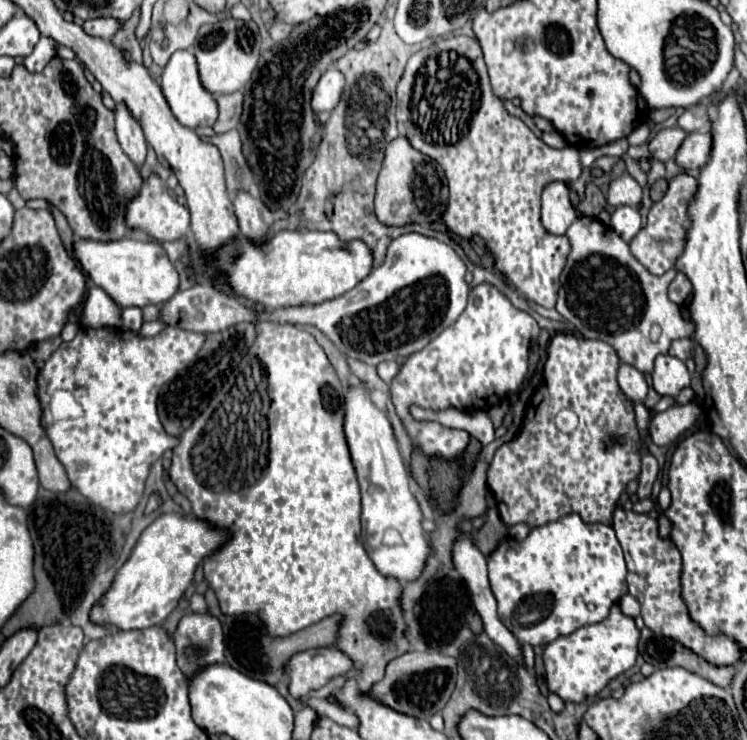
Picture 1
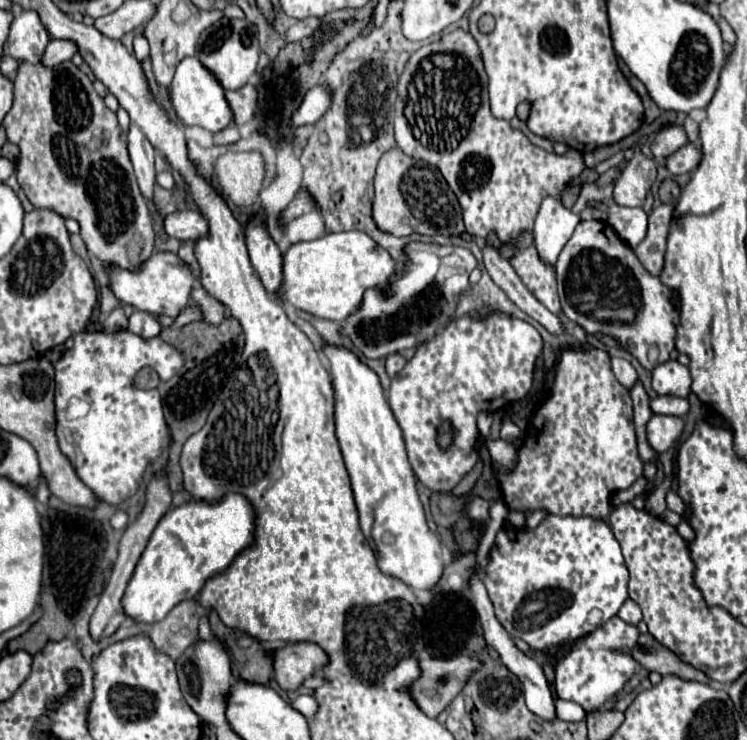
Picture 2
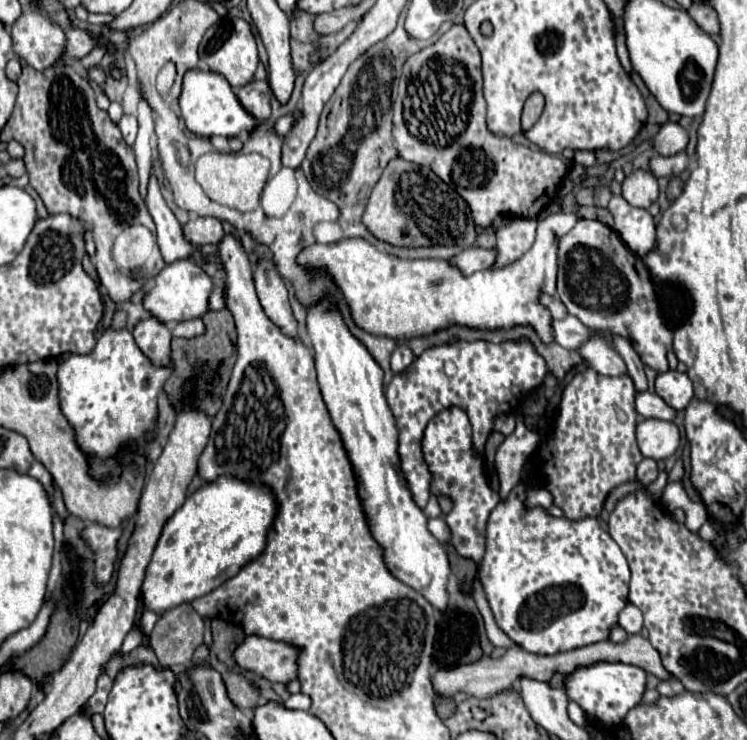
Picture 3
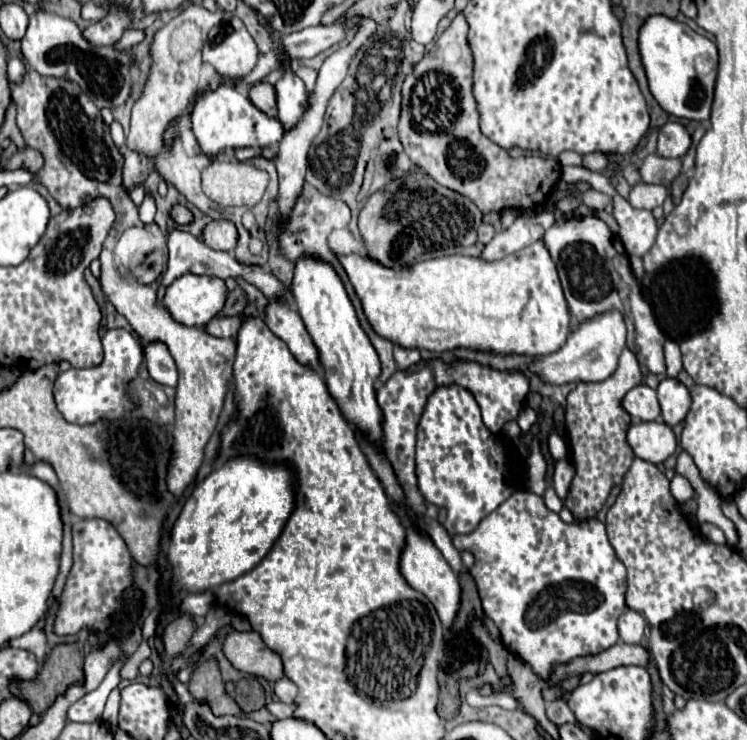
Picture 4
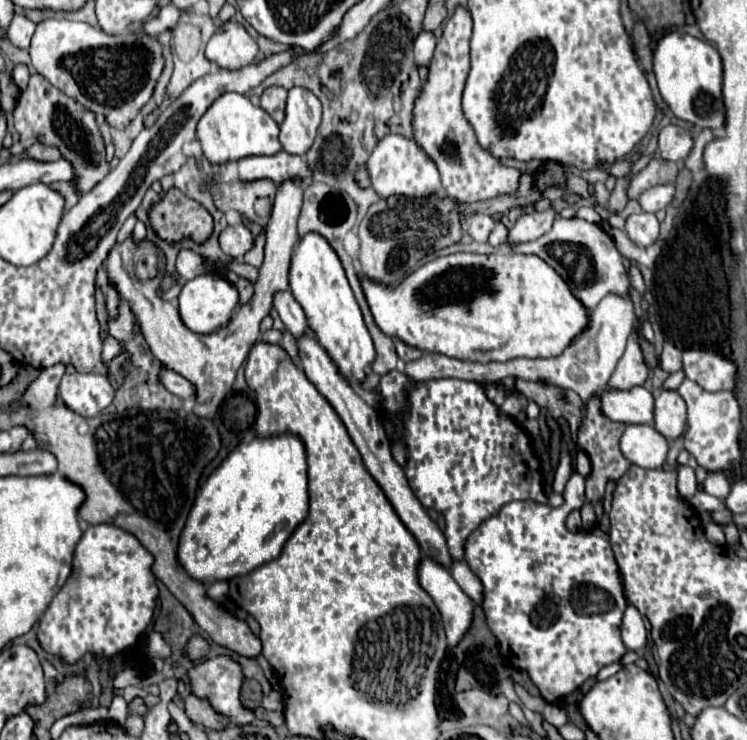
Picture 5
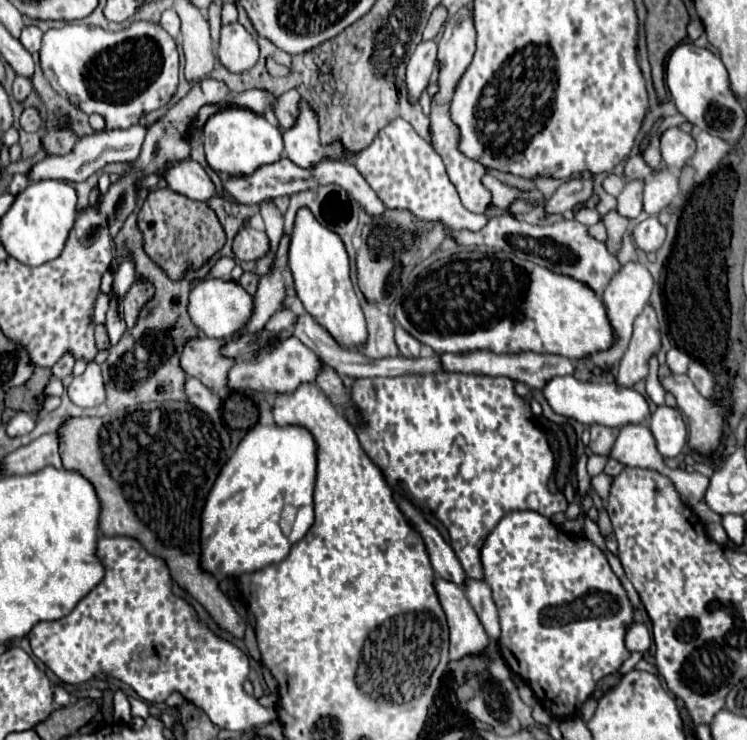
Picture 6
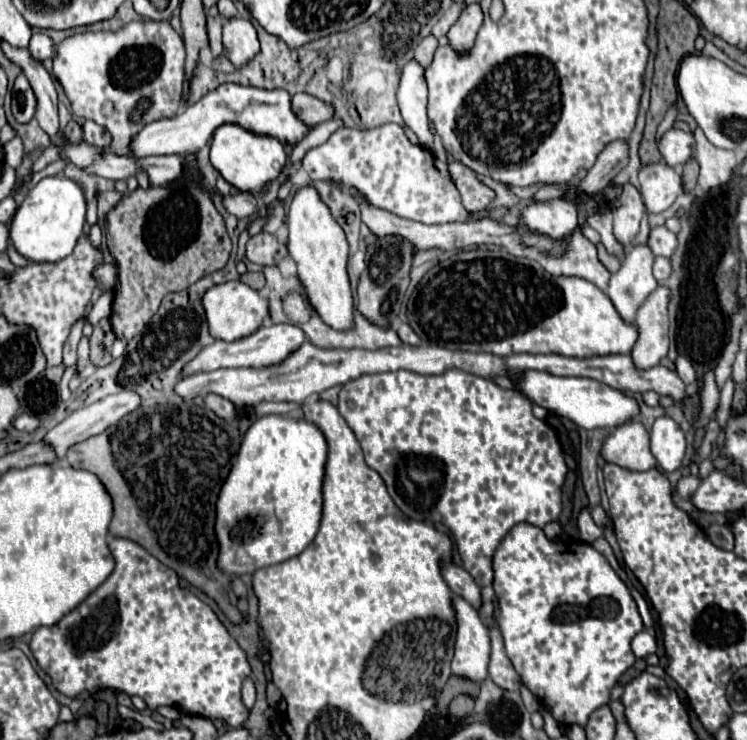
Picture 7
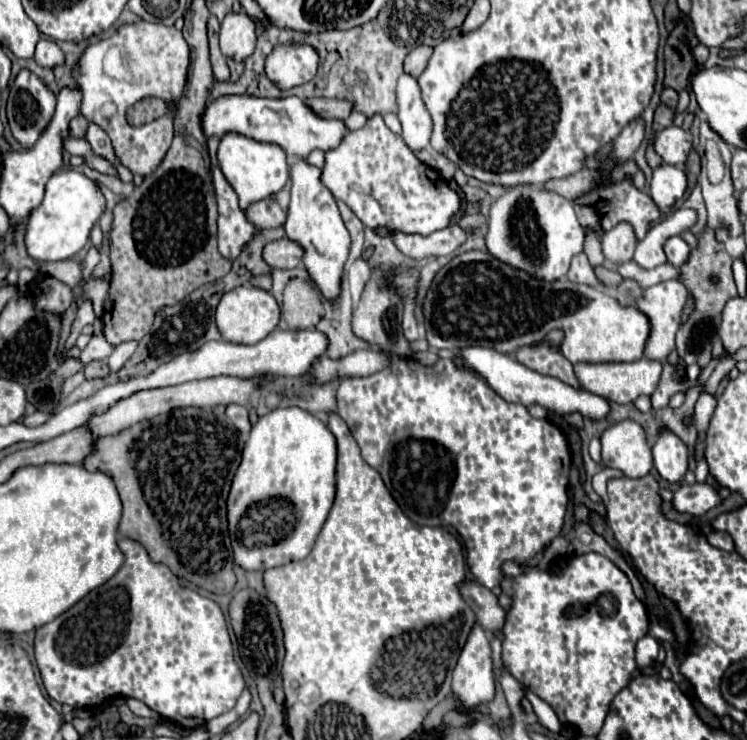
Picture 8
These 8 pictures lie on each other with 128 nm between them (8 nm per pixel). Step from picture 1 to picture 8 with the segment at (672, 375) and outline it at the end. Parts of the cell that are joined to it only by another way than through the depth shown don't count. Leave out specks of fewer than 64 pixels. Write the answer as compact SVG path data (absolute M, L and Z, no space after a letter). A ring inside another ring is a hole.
M660 430L652 446L654 466L666 482L678 482L688 470L688 448L686 444L670 430Z

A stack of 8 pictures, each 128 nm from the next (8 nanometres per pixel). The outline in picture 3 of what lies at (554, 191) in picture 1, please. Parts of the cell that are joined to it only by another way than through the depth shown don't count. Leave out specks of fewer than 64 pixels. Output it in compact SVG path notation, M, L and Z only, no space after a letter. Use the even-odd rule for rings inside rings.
M572 212L548 214L538 220L538 236L534 246L512 266L494 268L474 272L472 276L464 278L452 264L446 260L404 260L386 252L380 252L374 244L364 238L342 238L334 244L312 244L300 252L296 262L302 268L310 270L326 270L332 282L340 288L354 324L370 334L382 334L394 340L404 340L412 336L426 336L448 324L464 324L470 328L508 328L508 326L524 326L532 324L538 336L548 344L552 340L552 316L540 304L538 294L544 290L548 294L556 292L556 254L560 236L570 232L576 224L578 216Z

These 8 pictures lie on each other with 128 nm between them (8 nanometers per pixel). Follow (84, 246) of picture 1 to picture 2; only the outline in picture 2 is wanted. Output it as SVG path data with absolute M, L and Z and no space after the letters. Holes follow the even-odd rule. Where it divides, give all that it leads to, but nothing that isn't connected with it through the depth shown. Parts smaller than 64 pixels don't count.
M154 252L136 270L126 270L116 264L102 264L102 270L108 276L108 286L120 304L136 306L136 310L150 314L166 314L172 318L176 318L176 314L188 306L194 276L190 268L172 252Z

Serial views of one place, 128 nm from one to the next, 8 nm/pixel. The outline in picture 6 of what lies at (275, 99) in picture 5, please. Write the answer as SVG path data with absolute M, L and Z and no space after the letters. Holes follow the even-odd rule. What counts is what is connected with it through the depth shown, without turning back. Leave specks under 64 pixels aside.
M288 90L284 92L282 96L278 96L272 104L272 112L278 120L278 124L286 130L290 126L294 126L296 122L296 116L298 116L298 100L300 100L300 94L296 90Z

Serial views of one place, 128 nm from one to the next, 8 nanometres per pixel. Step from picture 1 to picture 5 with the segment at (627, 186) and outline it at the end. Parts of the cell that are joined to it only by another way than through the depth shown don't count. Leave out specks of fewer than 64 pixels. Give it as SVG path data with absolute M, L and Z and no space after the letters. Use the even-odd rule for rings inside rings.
M672 184L652 186L638 198L638 204L642 206L644 212L658 212L658 210L666 208L672 202L672 198L674 198L674 186Z

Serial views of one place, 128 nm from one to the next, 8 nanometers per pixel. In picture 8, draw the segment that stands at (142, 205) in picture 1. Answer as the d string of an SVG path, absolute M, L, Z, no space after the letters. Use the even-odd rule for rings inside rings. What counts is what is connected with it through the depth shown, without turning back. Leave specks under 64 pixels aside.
M280 238L264 246L262 258L270 268L296 268L302 260L302 248L288 238Z

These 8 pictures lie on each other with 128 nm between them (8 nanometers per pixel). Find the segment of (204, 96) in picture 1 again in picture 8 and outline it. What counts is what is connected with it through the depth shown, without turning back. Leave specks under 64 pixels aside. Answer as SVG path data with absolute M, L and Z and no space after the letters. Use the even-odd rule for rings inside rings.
M228 132L222 136L218 146L218 164L238 194L240 208L246 208L248 204L268 198L274 192L280 192L288 182L288 164L286 164L286 152L278 144L264 144L256 142L252 138L246 138L236 132Z

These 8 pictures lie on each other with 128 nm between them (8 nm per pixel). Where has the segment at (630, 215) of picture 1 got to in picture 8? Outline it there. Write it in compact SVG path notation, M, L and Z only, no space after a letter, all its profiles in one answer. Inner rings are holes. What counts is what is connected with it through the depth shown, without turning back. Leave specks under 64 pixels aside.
M672 236L664 242L664 254L666 254L670 264L680 268L686 262L688 254L690 254L690 246L680 236Z

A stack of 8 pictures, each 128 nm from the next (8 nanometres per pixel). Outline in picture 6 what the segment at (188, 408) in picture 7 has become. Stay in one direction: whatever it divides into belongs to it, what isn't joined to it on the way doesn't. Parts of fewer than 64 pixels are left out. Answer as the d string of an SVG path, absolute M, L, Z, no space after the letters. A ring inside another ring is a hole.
M162 402L168 408L160 408L160 420L148 418L146 412L152 412L154 404L144 404L136 408L126 408L122 412L108 414L108 450L100 450L98 436L102 428L102 418L68 418L60 424L56 434L60 436L60 458L66 470L82 474L96 490L100 500L98 530L104 536L130 536L136 538L148 552L162 558L168 564L172 580L182 586L192 598L196 598L210 618L226 632L236 638L244 638L246 622L236 614L230 600L218 588L218 580L200 568L200 512L206 502L206 496L230 454L230 436L220 418L210 418L208 414L196 410L188 402Z

